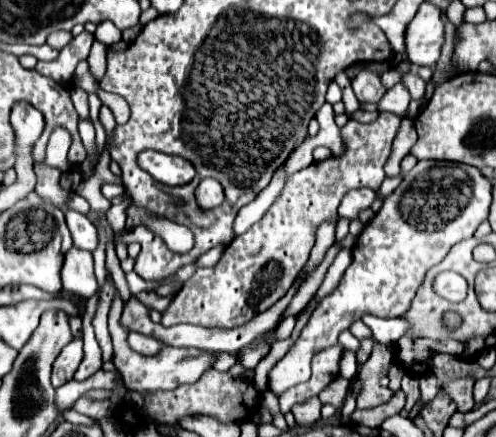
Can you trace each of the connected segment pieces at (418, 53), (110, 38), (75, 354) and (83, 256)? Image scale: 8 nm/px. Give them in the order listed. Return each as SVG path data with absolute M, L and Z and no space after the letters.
M421 3L415 19L405 31L405 53L415 65L435 67L439 51L443 45L443 23L439 17L439 7L433 3Z
M101 21L93 33L95 41L103 43L103 45L113 45L121 41L121 31L111 23L111 21Z
M73 339L59 353L59 357L53 363L53 387L61 387L63 383L71 381L81 359L83 359L83 341L82 339Z
M71 247L64 255L61 269L63 291L81 299L89 299L97 291L97 279L93 275L93 257L89 251Z

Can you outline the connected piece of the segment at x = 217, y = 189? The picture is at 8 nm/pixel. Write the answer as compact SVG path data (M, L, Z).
M203 179L195 189L195 199L203 211L215 209L219 203L223 203L223 187L215 179Z

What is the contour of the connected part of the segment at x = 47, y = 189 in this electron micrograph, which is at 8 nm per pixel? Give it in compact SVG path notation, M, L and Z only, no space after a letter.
M35 163L35 165L33 165L33 171L35 171L35 175L37 175L37 187L35 187L35 191L37 191L43 199L47 199L49 203L57 205L59 209L67 209L69 191L65 191L65 189L59 185L61 171L55 169L55 167L43 165L43 163Z

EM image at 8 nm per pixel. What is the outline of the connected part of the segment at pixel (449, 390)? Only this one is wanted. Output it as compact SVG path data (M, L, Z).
M465 377L465 379L453 379L441 385L441 389L453 399L453 403L457 405L457 409L461 413L467 413L473 409L475 401L473 401L473 385L475 379L473 377Z

